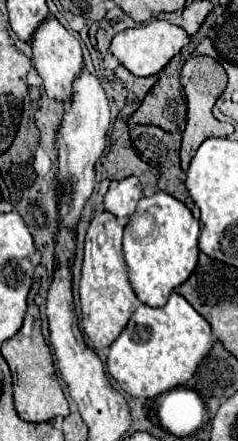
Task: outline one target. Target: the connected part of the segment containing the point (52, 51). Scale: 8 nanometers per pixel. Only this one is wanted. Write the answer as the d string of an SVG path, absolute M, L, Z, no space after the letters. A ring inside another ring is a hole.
M48 16L46 20L42 20L32 36L32 64L38 70L40 78L44 80L44 88L50 98L60 100L60 102L70 100L72 80L78 76L82 62L84 60L82 60L80 42L54 16Z

